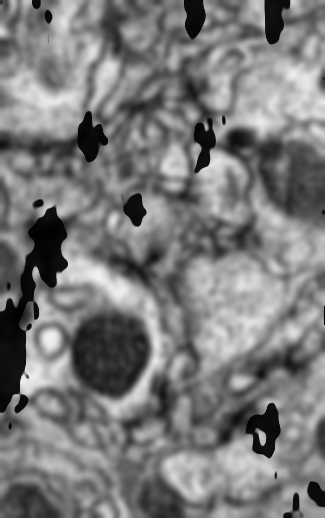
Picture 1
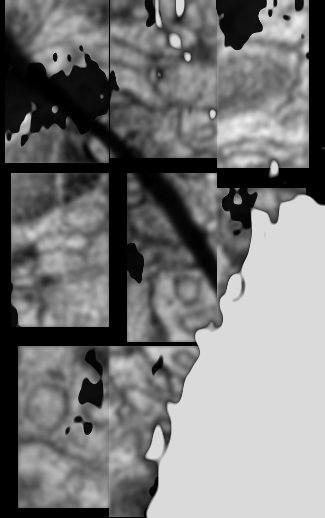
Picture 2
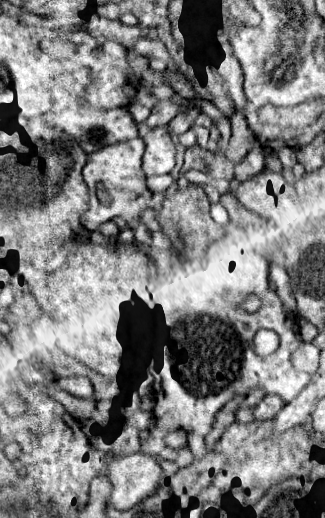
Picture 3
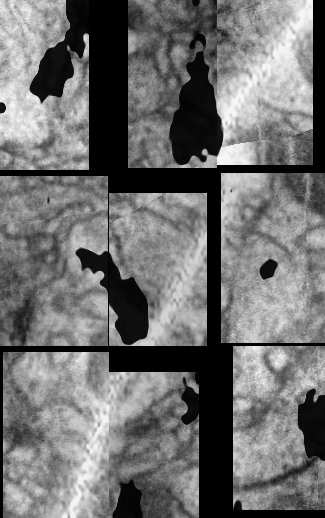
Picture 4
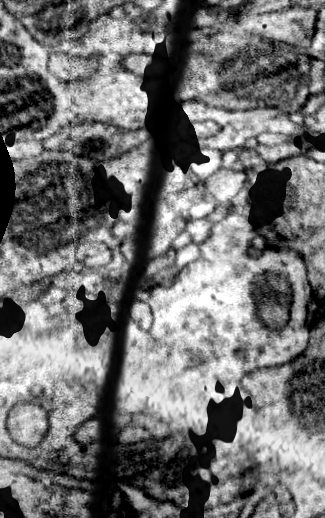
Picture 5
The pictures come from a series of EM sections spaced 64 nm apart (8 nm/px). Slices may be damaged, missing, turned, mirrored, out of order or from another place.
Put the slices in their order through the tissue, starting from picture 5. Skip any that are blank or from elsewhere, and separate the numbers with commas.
5, 2, 4, 1, 3

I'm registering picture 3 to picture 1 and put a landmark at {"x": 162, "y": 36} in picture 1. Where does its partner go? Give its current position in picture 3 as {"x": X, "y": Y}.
{"x": 170, "y": 32}

